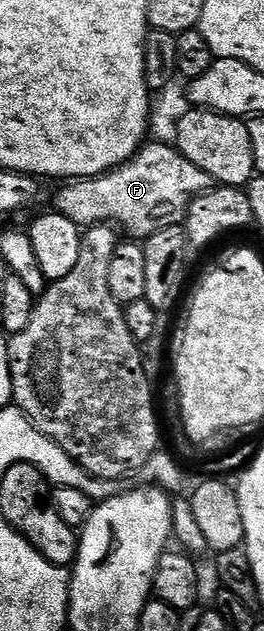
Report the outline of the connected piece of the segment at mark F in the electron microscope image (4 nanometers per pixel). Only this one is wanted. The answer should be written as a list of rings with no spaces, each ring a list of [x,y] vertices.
[[[169,141],[149,142],[124,165],[108,170],[96,178],[74,180],[63,185],[66,187],[55,196],[53,209],[72,220],[79,228],[113,224],[119,231],[127,230],[130,233],[127,235],[134,240],[145,240],[164,228],[179,225],[186,217],[186,209],[193,204],[195,198],[215,189],[216,183],[212,176],[208,176],[208,172],[200,172],[200,168],[196,168],[196,164],[192,164],[192,160],[184,157]]]

